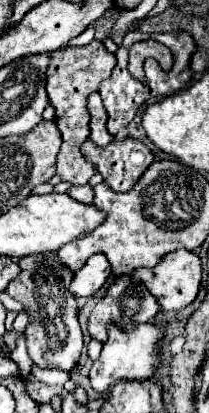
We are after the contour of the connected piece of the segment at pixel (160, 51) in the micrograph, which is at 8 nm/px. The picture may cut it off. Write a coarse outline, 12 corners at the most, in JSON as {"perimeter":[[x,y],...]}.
{"perimeter":[[155,40],[131,46],[129,72],[143,80],[143,64],[155,58],[165,72],[173,66],[167,46]]}

